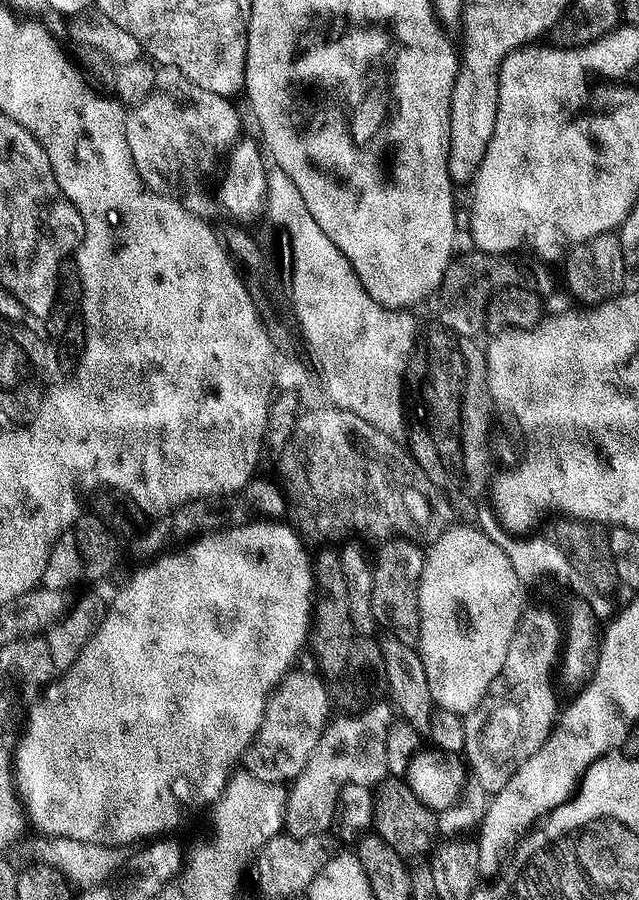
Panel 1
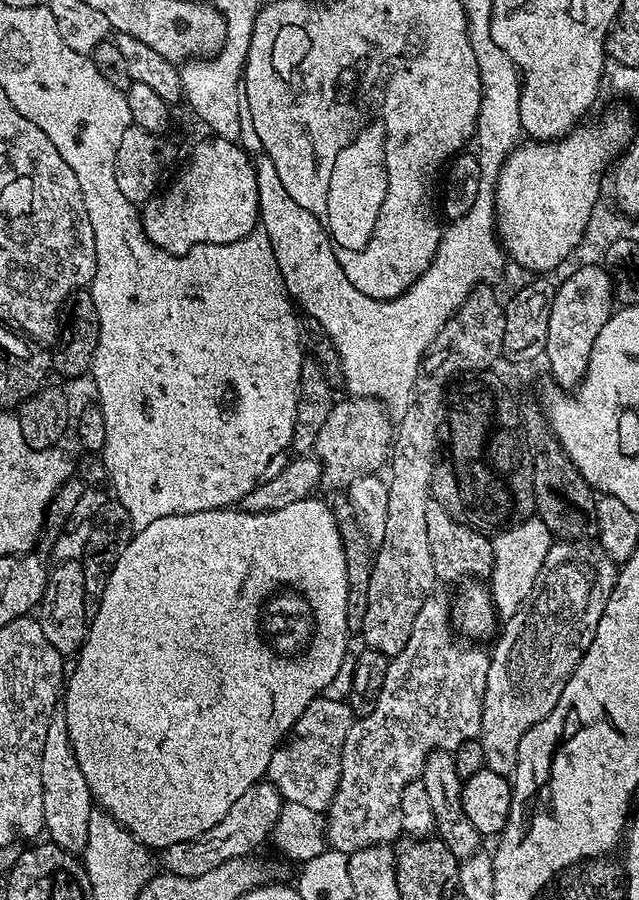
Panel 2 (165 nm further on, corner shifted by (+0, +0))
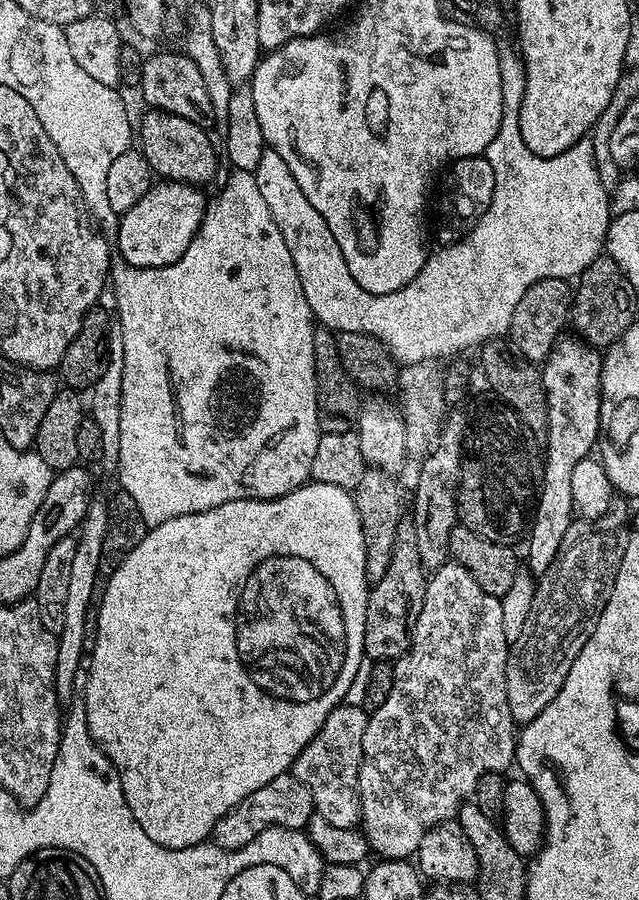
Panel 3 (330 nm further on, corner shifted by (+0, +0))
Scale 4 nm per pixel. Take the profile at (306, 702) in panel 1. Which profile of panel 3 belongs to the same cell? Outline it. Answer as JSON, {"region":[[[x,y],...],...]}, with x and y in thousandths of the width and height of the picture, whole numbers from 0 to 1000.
{"region":[[[540,780],[516,791],[504,811],[466,838],[454,858],[485,878],[493,906],[521,918],[556,921],[563,913],[560,860],[567,847],[567,820],[573,817],[577,792],[562,781]]]}

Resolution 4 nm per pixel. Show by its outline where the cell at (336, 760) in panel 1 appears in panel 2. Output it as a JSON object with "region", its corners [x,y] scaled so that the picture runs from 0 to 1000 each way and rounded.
{"region":[[[678,660],[660,669],[660,678],[654,678],[654,687],[648,687],[648,700],[642,700],[642,710],[635,712],[635,722],[629,722],[607,734],[604,744],[604,758],[598,758],[598,771],[592,771],[592,780],[579,793],[552,799],[548,807],[548,816],[541,816],[541,829],[535,833],[535,856],[529,878],[523,882],[520,893],[510,903],[510,933],[527,947],[559,947],[562,942],[579,942],[584,938],[612,939],[628,932],[632,924],[629,916],[628,890],[629,880],[638,870],[654,867],[664,859],[667,842],[684,833],[690,836],[712,837],[717,829],[723,829],[729,822],[743,822],[750,819],[754,807],[754,789],[757,788],[757,772],[761,771],[761,749],[767,749],[768,728],[750,720],[750,714],[728,713],[725,710],[714,711],[715,703],[710,701],[709,672],[704,667],[687,660]]]}

